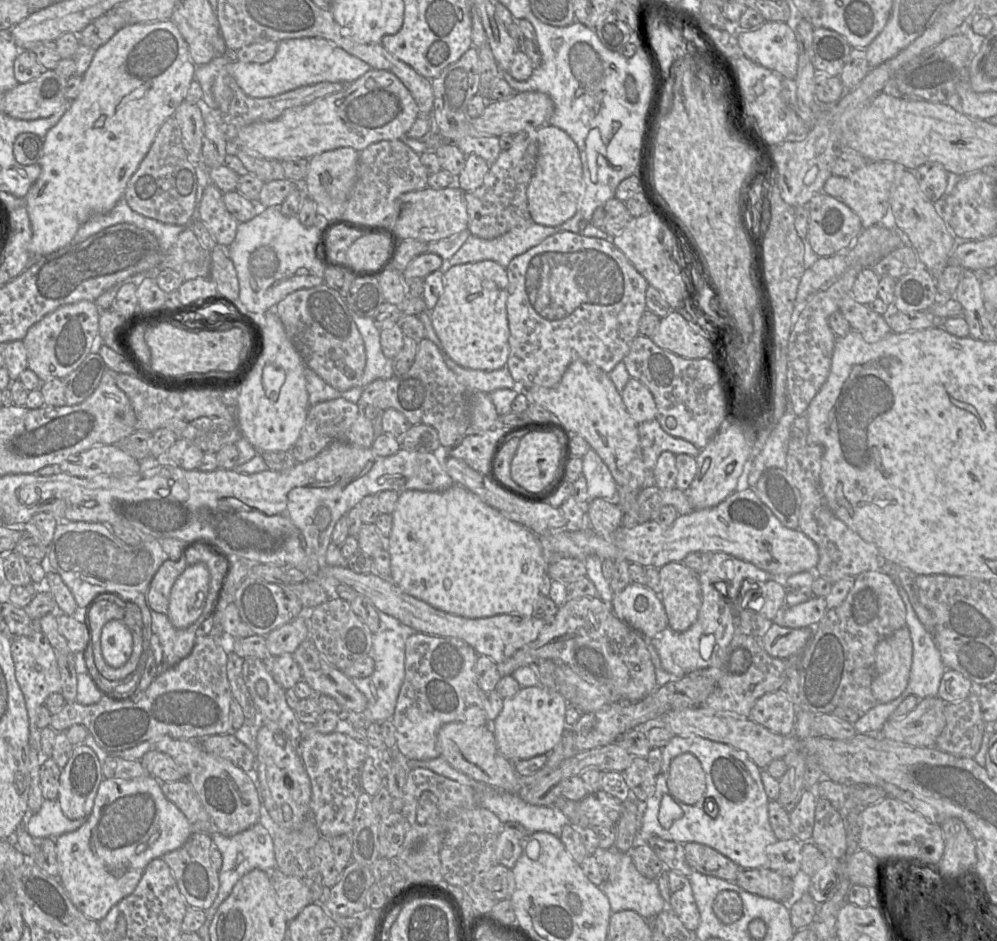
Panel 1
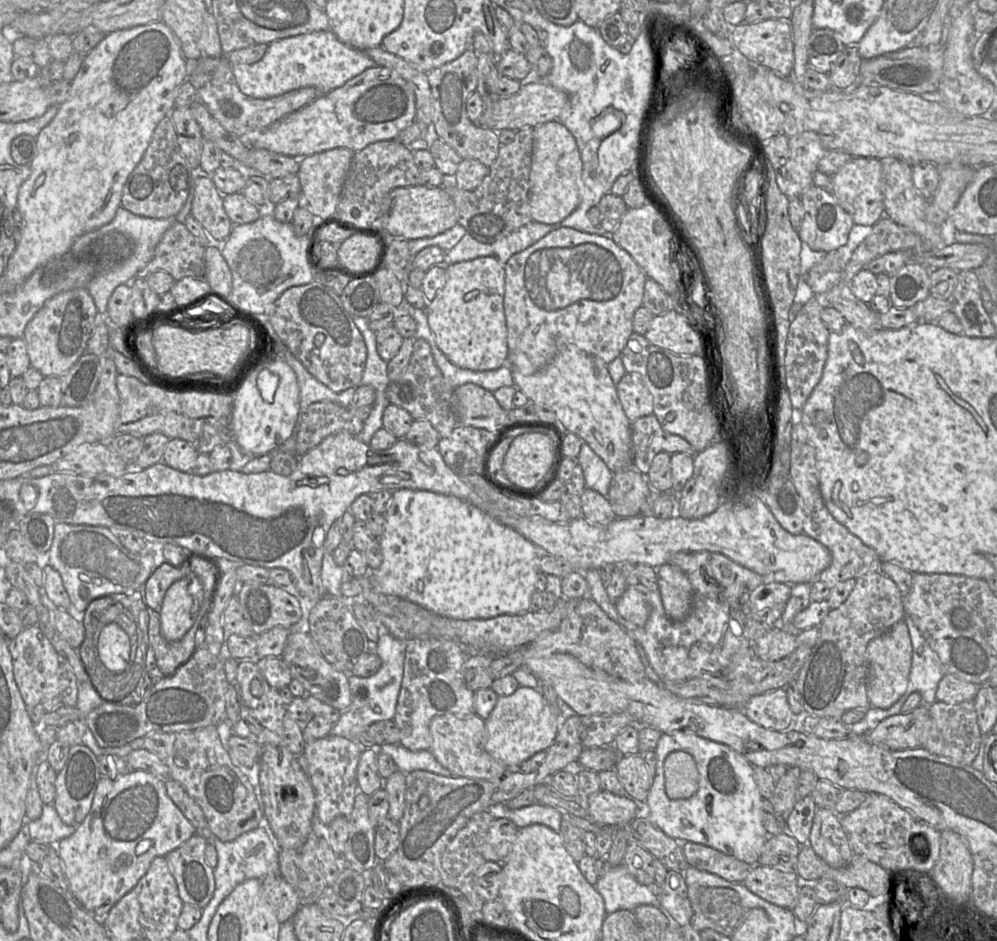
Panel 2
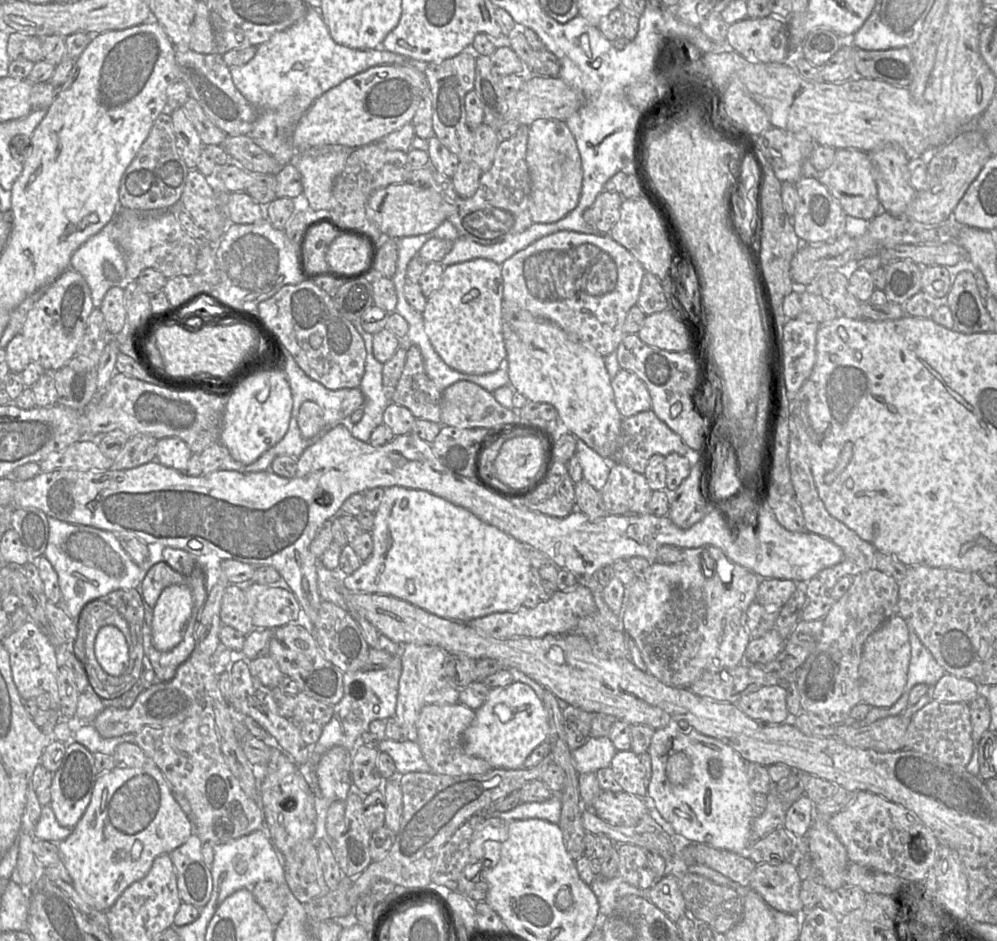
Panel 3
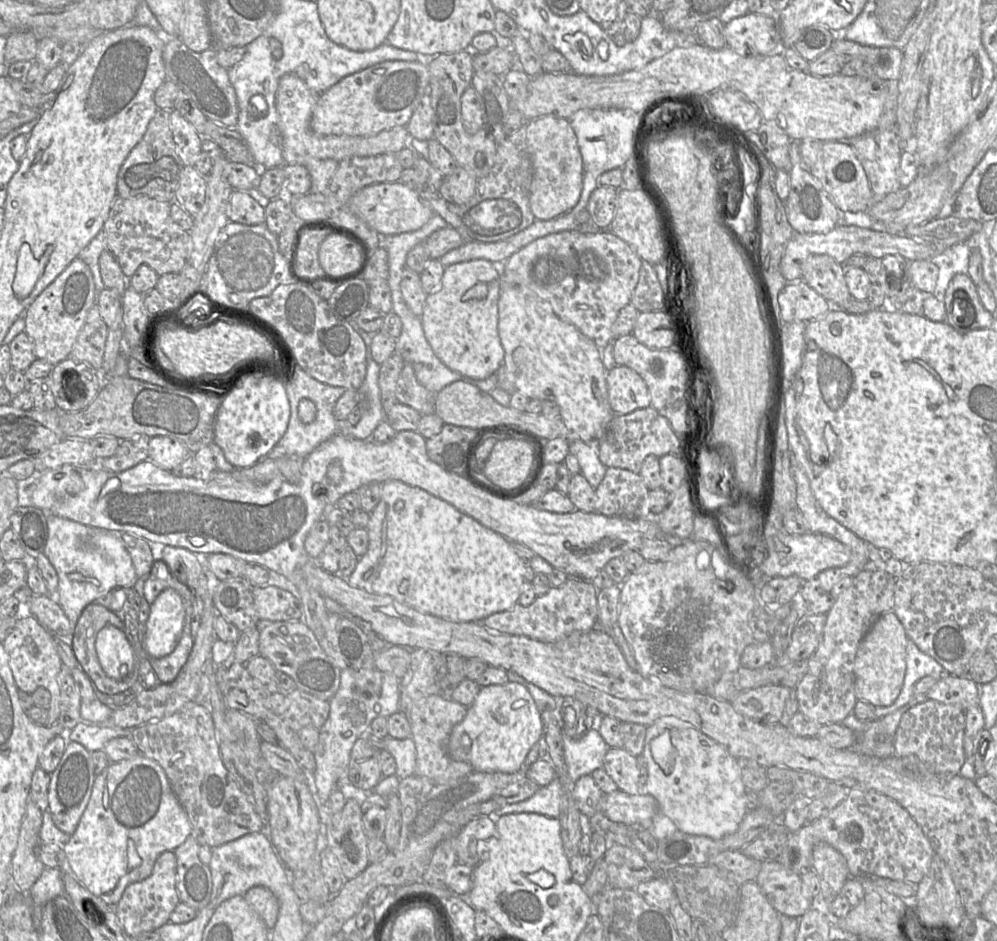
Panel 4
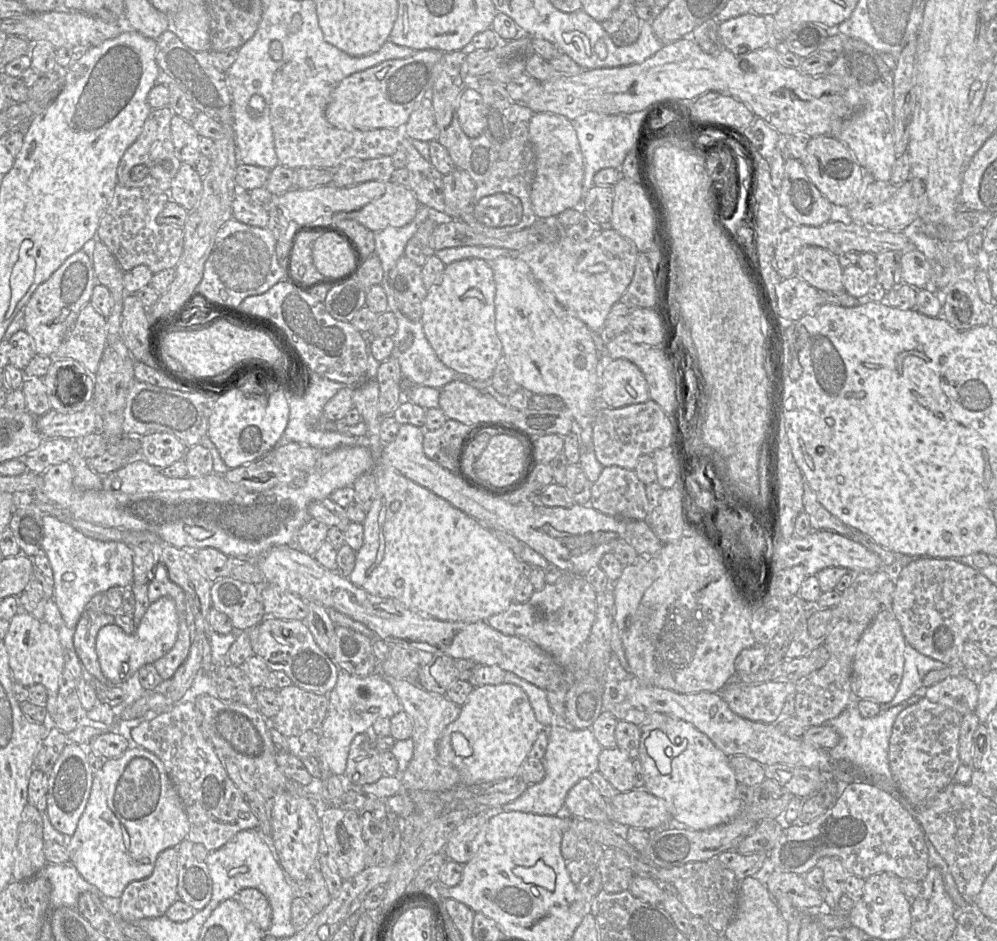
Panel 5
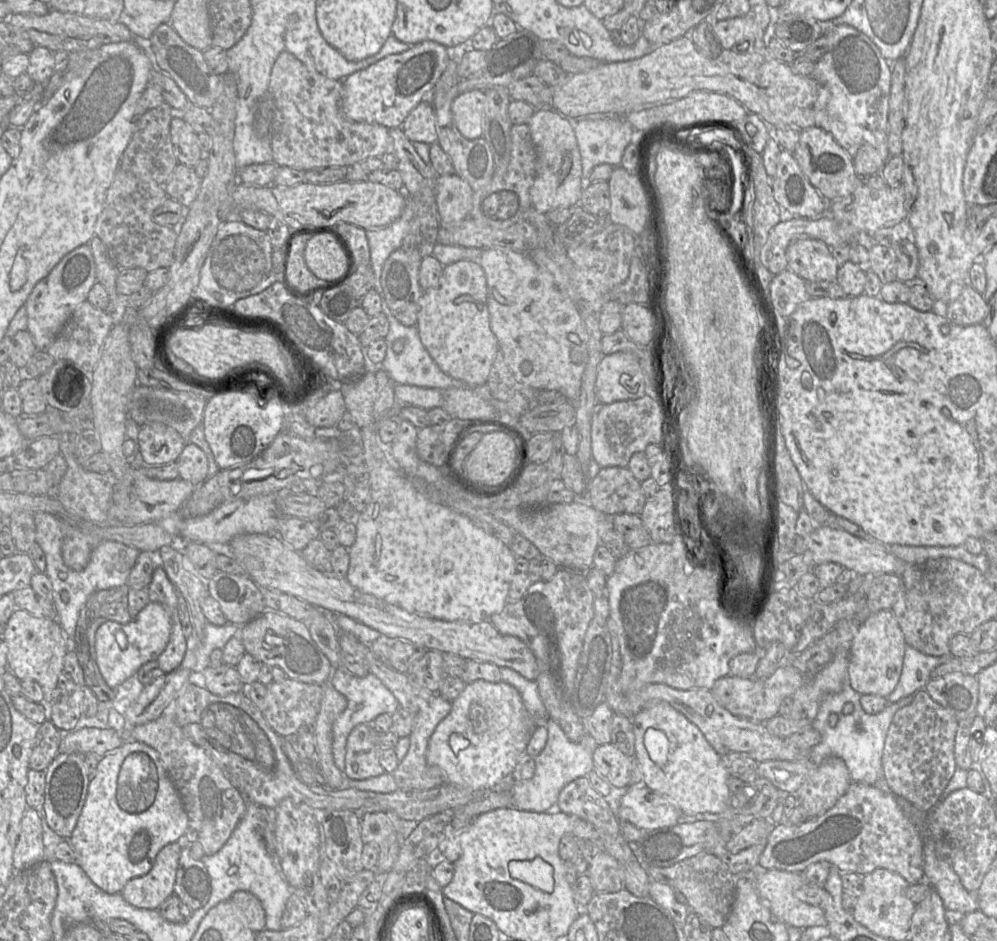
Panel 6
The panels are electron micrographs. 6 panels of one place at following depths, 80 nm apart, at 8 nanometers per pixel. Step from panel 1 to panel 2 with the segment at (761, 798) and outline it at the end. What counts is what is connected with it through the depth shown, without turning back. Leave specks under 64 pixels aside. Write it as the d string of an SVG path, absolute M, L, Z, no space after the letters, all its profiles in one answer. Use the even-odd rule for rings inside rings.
M675 730L662 733L654 751L657 763L654 780L646 799L650 808L648 820L673 839L703 844L751 866L757 865L769 836L761 819L762 796L754 781L753 765L731 747L702 738L690 731ZM674 751L685 751L691 754L699 772L698 790L688 799L672 800L666 794L664 763L667 756Z

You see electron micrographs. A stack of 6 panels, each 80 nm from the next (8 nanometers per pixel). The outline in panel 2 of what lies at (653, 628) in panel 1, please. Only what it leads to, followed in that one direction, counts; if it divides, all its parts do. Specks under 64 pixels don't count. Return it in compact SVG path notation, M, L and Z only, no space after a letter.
M640 584L628 586L615 602L615 607L624 620L636 626L644 626L650 614L650 606Z

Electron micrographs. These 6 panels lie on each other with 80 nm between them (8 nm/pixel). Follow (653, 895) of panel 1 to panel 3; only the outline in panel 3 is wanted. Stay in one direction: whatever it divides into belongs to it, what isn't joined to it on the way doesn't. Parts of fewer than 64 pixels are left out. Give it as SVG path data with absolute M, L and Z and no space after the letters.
M597 874L590 886L598 899L601 919L614 914L615 904L623 896L636 895L649 900L649 889L637 888L619 875L608 879Z

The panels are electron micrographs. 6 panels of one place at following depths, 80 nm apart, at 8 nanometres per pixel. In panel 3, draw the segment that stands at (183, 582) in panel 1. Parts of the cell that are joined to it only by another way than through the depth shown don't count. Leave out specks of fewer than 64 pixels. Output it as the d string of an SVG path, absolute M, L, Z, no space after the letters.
M170 585L161 592L152 608L152 643L157 650L171 650L182 641L192 609L193 597L186 585Z

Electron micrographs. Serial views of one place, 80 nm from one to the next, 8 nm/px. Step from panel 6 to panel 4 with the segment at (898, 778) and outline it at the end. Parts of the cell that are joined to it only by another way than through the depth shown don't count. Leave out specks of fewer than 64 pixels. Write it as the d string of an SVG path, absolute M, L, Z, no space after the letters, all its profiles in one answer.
M927 699L903 714L897 727L894 739L894 755L918 757L930 770L936 774L959 774L966 756L964 752L964 730L965 730L965 710L961 707L944 704L935 700Z

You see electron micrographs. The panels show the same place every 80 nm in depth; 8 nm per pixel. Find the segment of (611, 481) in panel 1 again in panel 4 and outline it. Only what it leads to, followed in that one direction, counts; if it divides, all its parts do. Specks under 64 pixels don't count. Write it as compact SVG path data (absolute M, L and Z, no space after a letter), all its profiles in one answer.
M570 435L569 451L574 453L579 461L581 473L596 489L603 480L607 467L600 461L593 444L584 442L579 437Z

